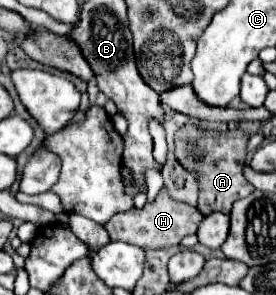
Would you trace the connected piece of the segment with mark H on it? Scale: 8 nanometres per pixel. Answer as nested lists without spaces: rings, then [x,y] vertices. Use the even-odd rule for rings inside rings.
[[[161,188],[157,198],[153,202],[147,202],[143,208],[131,208],[129,212],[119,212],[115,214],[107,224],[105,230],[109,232],[111,240],[121,240],[127,244],[137,244],[141,248],[167,248],[167,246],[177,246],[183,236],[195,234],[203,216],[195,206],[189,206],[185,202],[177,202],[169,196],[167,188]]]

